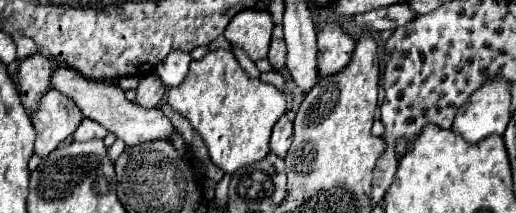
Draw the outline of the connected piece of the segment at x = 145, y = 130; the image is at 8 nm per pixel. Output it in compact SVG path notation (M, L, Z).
M59 66L53 70L51 88L69 96L79 106L79 110L83 112L85 118L99 122L111 134L115 134L119 140L123 140L127 146L137 146L137 144L157 140L157 138L171 138L175 132L173 124L167 120L167 116L159 108L149 110L139 104L133 104L125 98L125 92L117 84L87 80L85 76L79 76L79 72L75 72L69 66Z

